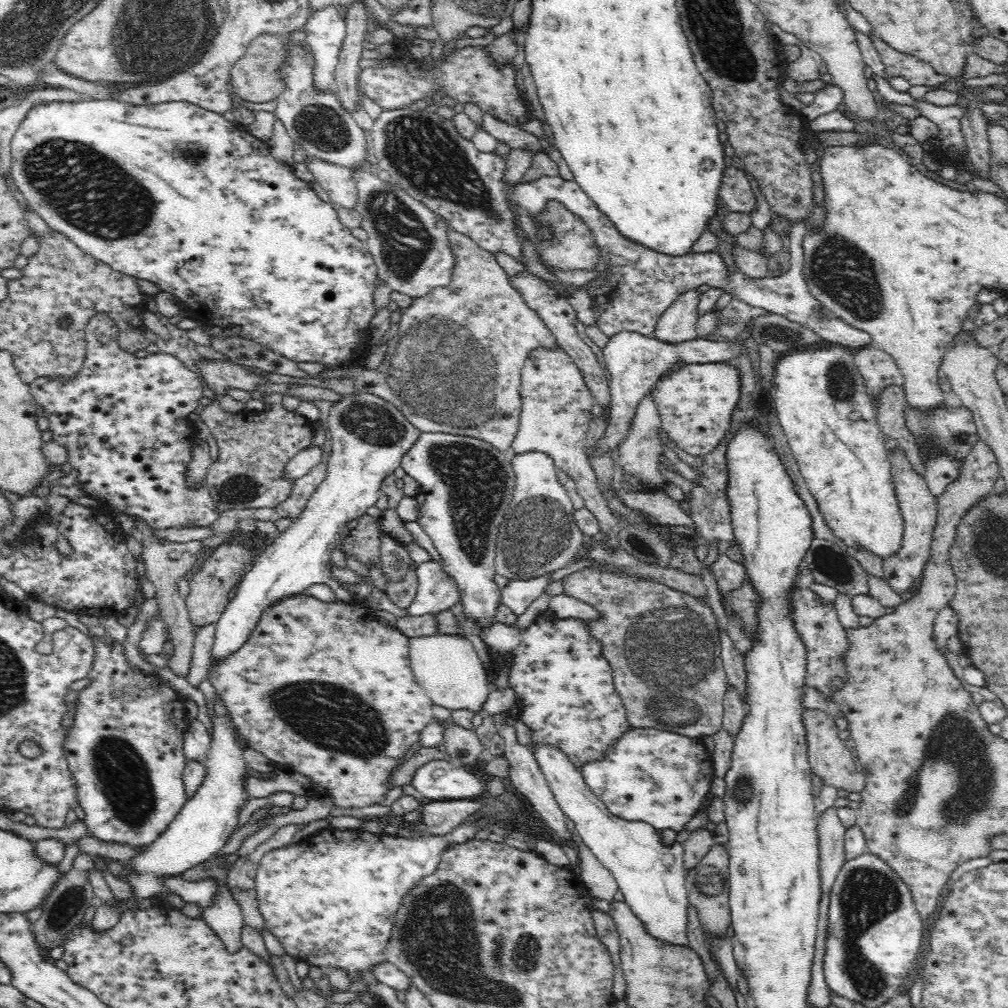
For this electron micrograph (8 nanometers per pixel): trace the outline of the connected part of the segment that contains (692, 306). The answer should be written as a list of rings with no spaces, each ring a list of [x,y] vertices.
[[[686,287],[674,295],[656,317],[654,335],[662,339],[696,336],[693,320],[697,313],[698,297],[699,289],[696,287]]]

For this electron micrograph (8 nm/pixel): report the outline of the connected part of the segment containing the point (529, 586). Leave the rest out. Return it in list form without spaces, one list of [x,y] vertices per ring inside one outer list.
[[[544,574],[530,578],[516,578],[516,576],[497,576],[495,579],[495,590],[499,600],[506,604],[519,618],[525,616],[528,605],[539,598],[540,592],[544,590],[544,584],[548,580]]]

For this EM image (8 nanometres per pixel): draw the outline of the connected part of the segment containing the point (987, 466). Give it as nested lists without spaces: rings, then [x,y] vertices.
[[[976,437],[974,442],[968,446],[968,450],[962,454],[960,460],[960,469],[956,478],[944,488],[942,494],[936,494],[936,508],[935,508],[935,521],[932,527],[932,542],[931,553],[932,558],[934,554],[940,554],[946,550],[950,538],[952,538],[952,526],[956,526],[959,516],[964,514],[967,508],[970,508],[974,503],[980,501],[992,489],[995,482],[999,479],[997,471],[998,465],[994,461],[994,454],[991,449],[981,440]]]

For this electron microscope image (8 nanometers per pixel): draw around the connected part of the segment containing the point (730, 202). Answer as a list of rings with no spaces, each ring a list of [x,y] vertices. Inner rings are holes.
[[[724,166],[718,185],[717,197],[722,200],[723,210],[751,213],[758,208],[757,195],[751,182],[736,168]]]

